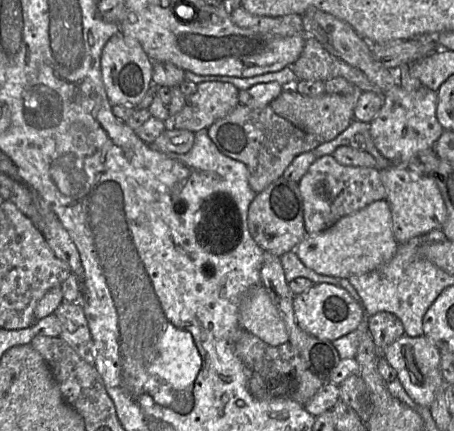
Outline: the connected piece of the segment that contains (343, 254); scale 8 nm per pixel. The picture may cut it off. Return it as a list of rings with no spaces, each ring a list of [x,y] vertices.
[[[383,199],[341,218],[322,232],[307,235],[293,251],[307,268],[318,274],[349,278],[386,265],[395,256],[398,246],[392,231],[390,206]]]

